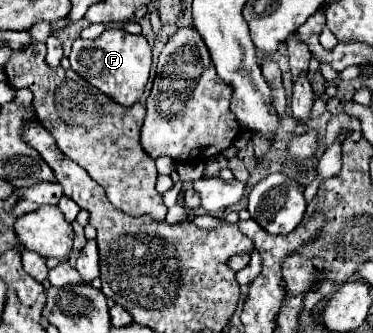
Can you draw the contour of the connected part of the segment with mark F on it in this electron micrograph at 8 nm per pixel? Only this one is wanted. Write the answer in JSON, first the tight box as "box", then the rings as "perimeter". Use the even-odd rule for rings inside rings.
{"box":[69,28,151,106],"perimeter":[[[119,28],[105,30],[99,38],[95,40],[85,40],[79,38],[73,42],[73,50],[69,54],[71,68],[91,82],[91,86],[99,88],[103,94],[113,98],[115,102],[123,106],[135,104],[149,80],[149,68],[151,68],[151,46],[147,44],[143,34],[129,34]]]}

